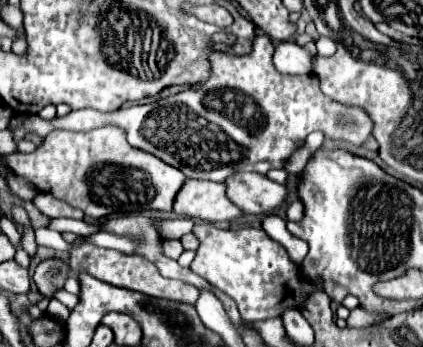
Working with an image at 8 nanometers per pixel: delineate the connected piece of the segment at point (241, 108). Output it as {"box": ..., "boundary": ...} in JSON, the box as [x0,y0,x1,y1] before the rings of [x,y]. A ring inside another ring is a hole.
{"box":[30,34,372,182],"boundary":[[[260,34],[252,42],[252,50],[246,56],[226,54],[226,52],[212,52],[210,54],[210,74],[206,80],[198,82],[196,86],[188,86],[186,90],[168,96],[164,100],[152,102],[152,104],[138,104],[138,106],[126,106],[116,112],[98,112],[92,108],[70,112],[68,116],[56,116],[54,120],[42,120],[40,116],[32,116],[30,130],[34,130],[38,136],[46,136],[48,132],[56,128],[66,130],[92,130],[102,124],[116,124],[126,130],[128,142],[134,148],[140,148],[144,152],[150,152],[164,160],[170,166],[176,166],[186,174],[186,178],[194,180],[214,180],[224,182],[232,174],[238,172],[258,172],[268,174],[274,168],[284,168],[284,164],[290,160],[292,152],[302,146],[306,136],[314,130],[320,130],[324,138],[330,140],[346,140],[354,146],[362,146],[372,136],[372,118],[358,107],[348,108],[332,98],[328,98],[320,90],[320,80],[310,76],[282,76],[272,66],[272,42],[268,36]],[[336,114],[350,114],[350,118],[356,120],[354,128],[340,128],[336,126]]]}

